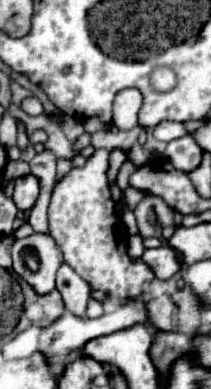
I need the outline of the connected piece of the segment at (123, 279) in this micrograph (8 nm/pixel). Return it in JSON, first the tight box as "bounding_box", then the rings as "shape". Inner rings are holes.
{"bounding_box":[48,150,156,302],"shape":[[[98,150],[84,168],[72,168],[58,186],[54,186],[48,208],[50,236],[62,250],[64,260],[88,282],[90,296],[98,302],[112,298],[130,300],[144,294],[146,284],[156,276],[142,258],[130,258],[126,246],[126,228],[118,218],[112,190],[106,182],[108,150]]]}

